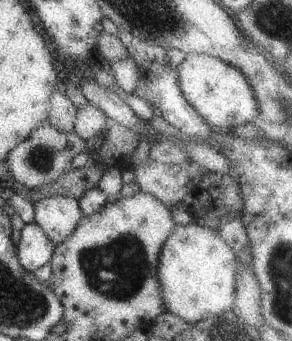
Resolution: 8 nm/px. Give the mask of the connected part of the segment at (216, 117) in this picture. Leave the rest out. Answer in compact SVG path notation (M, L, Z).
M190 53L177 66L180 90L196 112L218 132L238 124L252 122L259 114L259 106L248 79L235 66L208 55Z

